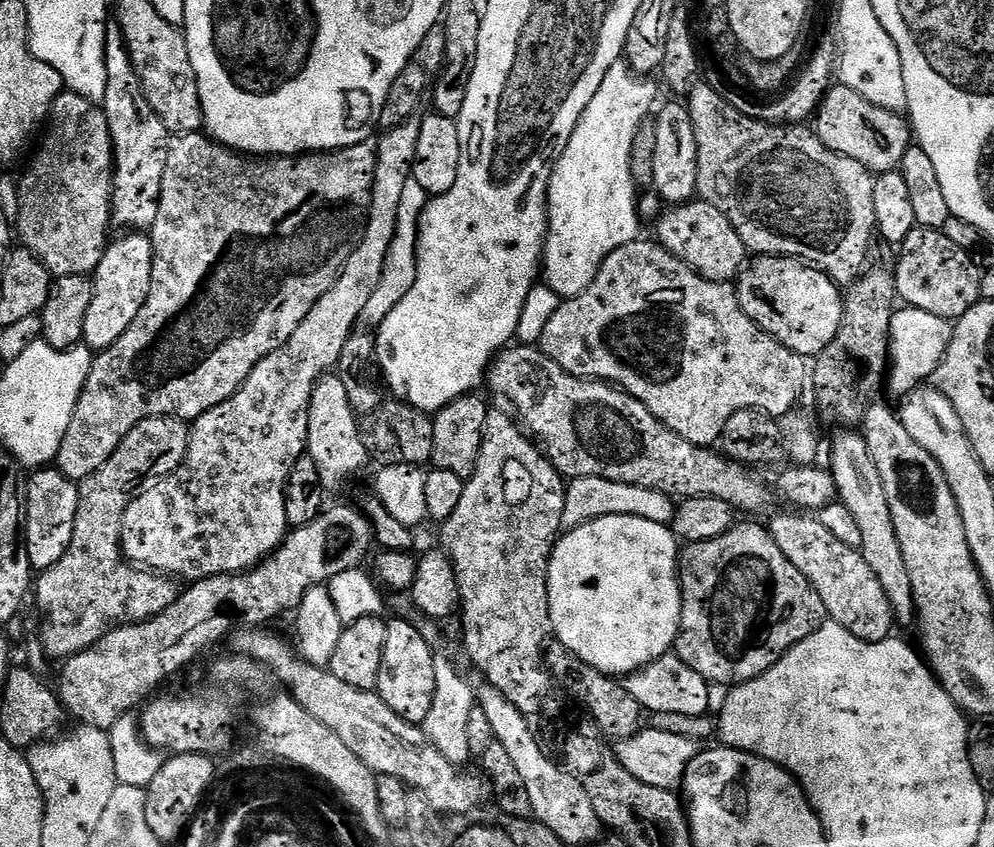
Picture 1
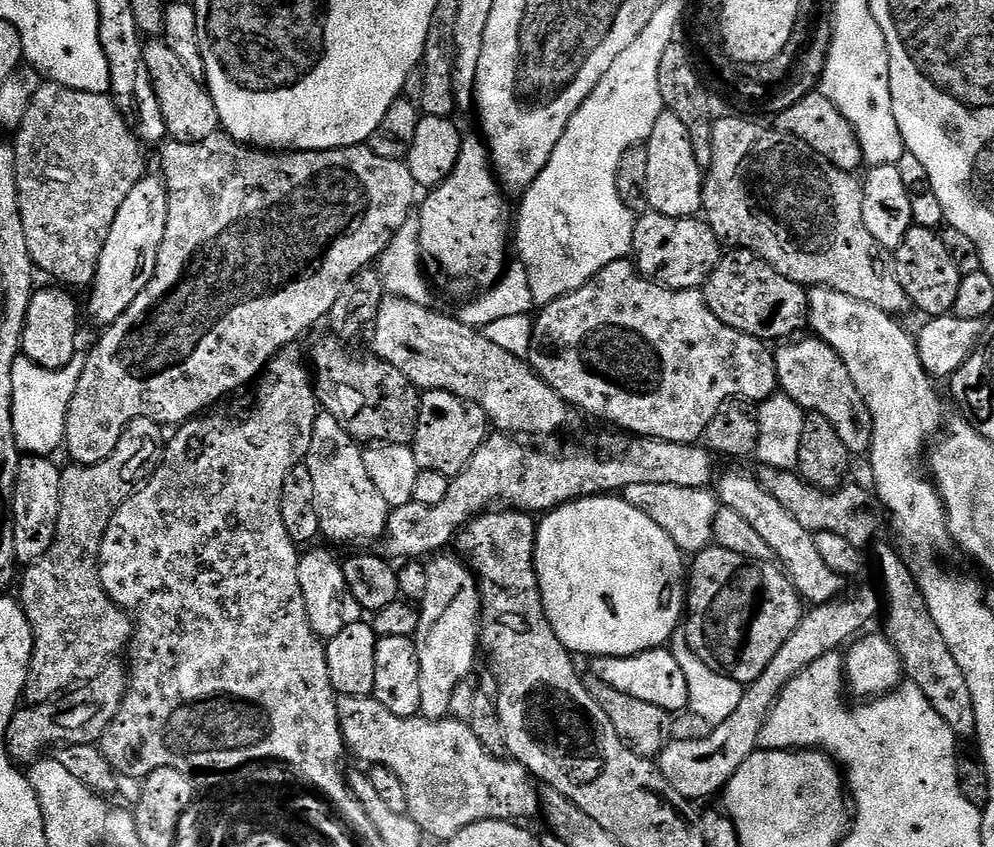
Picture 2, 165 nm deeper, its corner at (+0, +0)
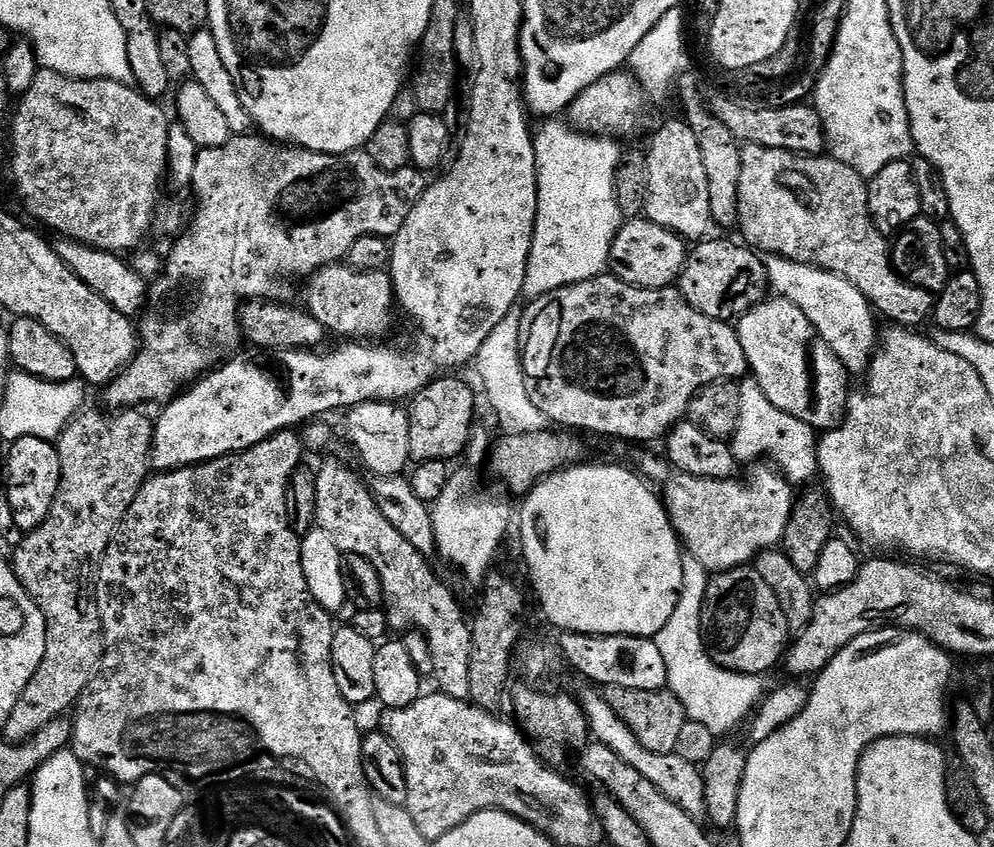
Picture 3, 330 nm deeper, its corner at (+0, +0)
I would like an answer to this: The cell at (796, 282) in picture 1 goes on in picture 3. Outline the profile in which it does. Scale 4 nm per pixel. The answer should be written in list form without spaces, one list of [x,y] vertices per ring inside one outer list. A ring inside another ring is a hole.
[[[712,239],[699,241],[689,251],[684,269],[680,271],[678,291],[685,302],[698,310],[698,314],[732,322],[765,299],[770,288],[768,270],[765,261],[751,247]]]

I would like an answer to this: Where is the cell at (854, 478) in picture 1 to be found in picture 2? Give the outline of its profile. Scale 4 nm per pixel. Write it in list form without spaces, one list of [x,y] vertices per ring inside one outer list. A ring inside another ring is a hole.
[[[888,544],[877,550],[876,560],[880,563],[880,584],[884,587],[882,635],[894,646],[903,675],[914,686],[918,686],[918,690],[922,690],[926,698],[930,698],[930,706],[938,710],[938,715],[945,720],[946,726],[950,726],[956,737],[975,737],[974,706],[970,690],[966,686],[966,677],[962,675],[962,669],[954,659],[954,654],[950,654],[950,646],[946,646],[934,618],[930,618],[930,610],[922,598],[919,586],[916,585],[916,575],[912,573],[909,561],[904,561]]]

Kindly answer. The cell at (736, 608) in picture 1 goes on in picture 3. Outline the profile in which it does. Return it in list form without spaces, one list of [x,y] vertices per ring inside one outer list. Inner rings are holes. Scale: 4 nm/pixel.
[[[745,566],[742,568],[731,568],[729,572],[715,573],[709,579],[706,586],[706,598],[702,602],[702,634],[704,635],[704,648],[708,651],[708,657],[717,664],[719,668],[724,668],[727,672],[741,672],[747,676],[760,676],[771,670],[775,664],[779,665],[786,655],[786,645],[790,640],[788,624],[784,621],[782,610],[778,606],[778,600],[774,598],[774,592],[770,590],[770,586],[766,586],[766,582],[762,582],[762,578],[757,574],[755,567]]]

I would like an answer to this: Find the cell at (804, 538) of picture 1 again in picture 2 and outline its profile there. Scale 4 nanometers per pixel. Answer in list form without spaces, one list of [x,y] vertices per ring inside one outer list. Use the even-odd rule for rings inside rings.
[[[740,472],[722,476],[714,484],[714,492],[719,503],[723,507],[735,510],[766,541],[766,546],[770,546],[773,557],[783,568],[788,579],[792,581],[797,592],[800,593],[801,601],[815,606],[837,599],[843,593],[840,591],[846,584],[845,577],[834,574],[834,570],[830,570],[830,566],[826,566],[826,562],[822,562],[818,549],[814,546],[813,533],[808,532],[806,526],[802,526],[802,522],[798,522],[798,518],[786,514],[786,510],[782,510],[782,502],[778,502],[778,498],[774,498],[774,494],[770,494],[764,489],[759,480],[751,475],[743,476]]]

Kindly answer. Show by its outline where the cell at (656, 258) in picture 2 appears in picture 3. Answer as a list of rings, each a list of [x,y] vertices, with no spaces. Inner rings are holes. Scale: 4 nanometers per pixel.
[[[632,218],[621,223],[610,246],[608,268],[611,275],[634,288],[670,288],[679,281],[688,254],[685,241],[674,233],[650,223],[647,218]]]

